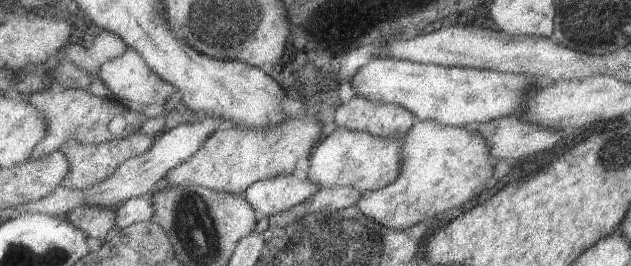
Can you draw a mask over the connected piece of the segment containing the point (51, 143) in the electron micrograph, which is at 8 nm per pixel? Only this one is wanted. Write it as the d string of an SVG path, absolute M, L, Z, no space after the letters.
M64 89L62 92L42 91L23 97L36 110L44 114L48 124L48 136L35 148L31 160L42 160L54 151L60 150L64 143L76 140L80 144L105 143L111 140L124 138L140 130L140 124L146 122L142 112L127 110L116 101L90 94L88 90Z

